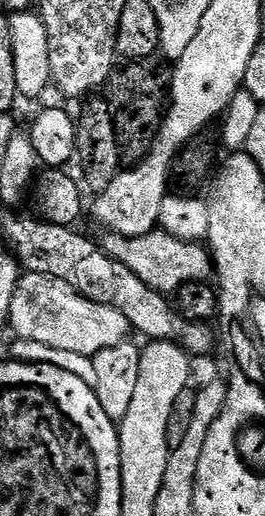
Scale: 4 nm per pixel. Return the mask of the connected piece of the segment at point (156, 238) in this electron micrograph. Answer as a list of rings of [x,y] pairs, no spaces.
[[[161,229],[138,237],[124,237],[113,233],[103,236],[100,240],[101,250],[126,265],[144,284],[161,293],[175,293],[186,282],[207,282],[214,275],[214,261],[201,242],[183,241]]]

